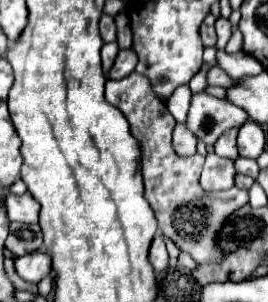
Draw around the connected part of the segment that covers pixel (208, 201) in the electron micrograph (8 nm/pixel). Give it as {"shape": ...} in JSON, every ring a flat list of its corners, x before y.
{"shape":[[133,72,123,80,107,80,105,98,109,104,123,112,123,116,131,124,131,134,141,144,141,172,145,180,145,198,155,210,161,234,171,238,177,244,177,248,189,252,191,258,199,264,221,260,215,236,221,230,225,216,249,202,247,190,233,186,223,192,205,192,203,188,199,188,199,176,205,158,199,154,189,158,175,156,171,146,171,132,177,122,167,110,165,102,161,102,155,96,155,92,151,92,151,84,145,76]]}

